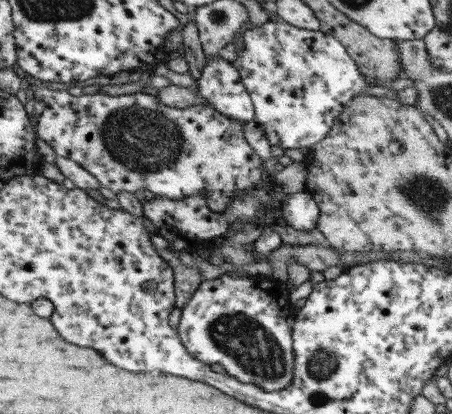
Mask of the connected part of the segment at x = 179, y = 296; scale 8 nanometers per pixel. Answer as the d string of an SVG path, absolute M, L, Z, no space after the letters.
M170 249L160 250L160 254L162 254L163 261L168 262L172 271L174 271L175 306L182 309L194 295L194 291L200 287L200 283L203 282L202 274L200 274L198 268L184 266Z

